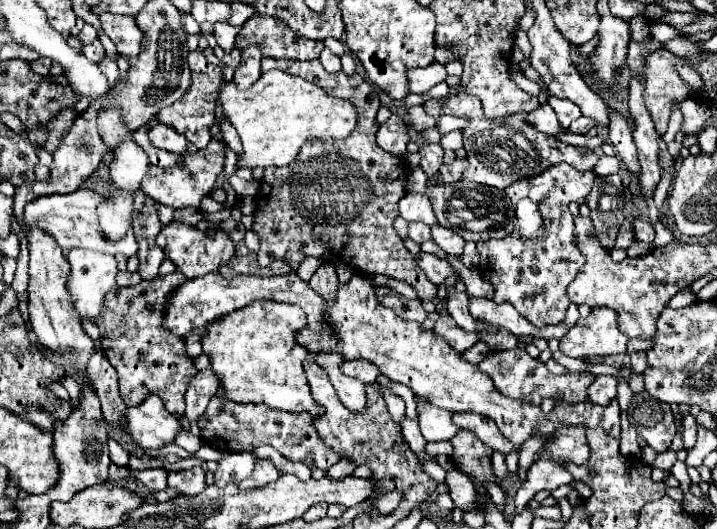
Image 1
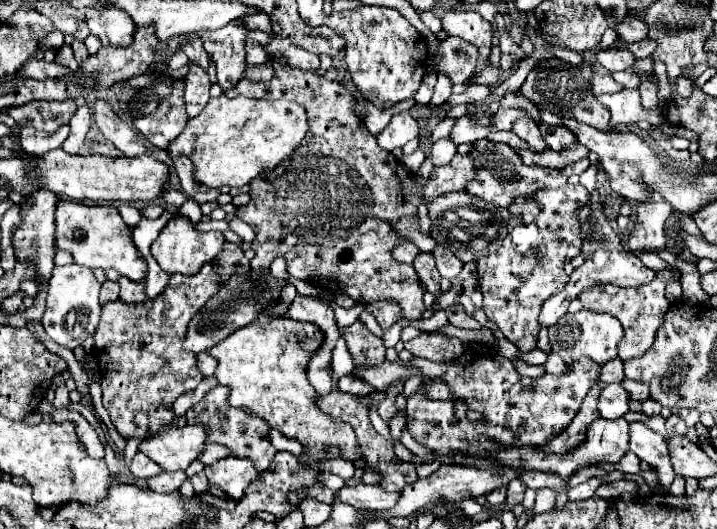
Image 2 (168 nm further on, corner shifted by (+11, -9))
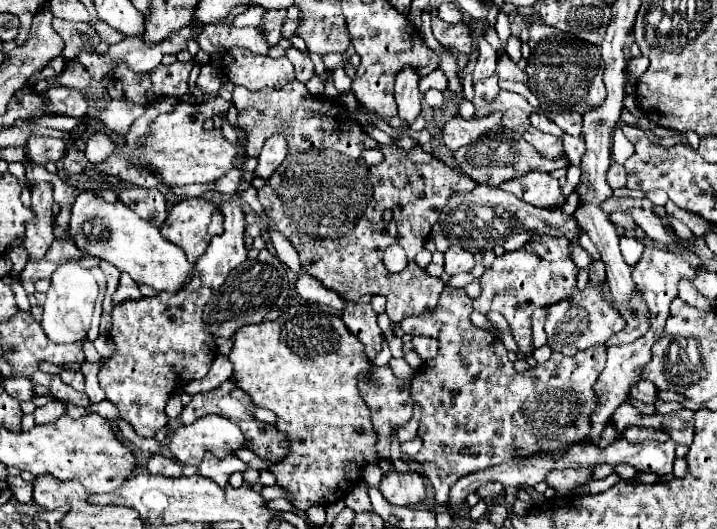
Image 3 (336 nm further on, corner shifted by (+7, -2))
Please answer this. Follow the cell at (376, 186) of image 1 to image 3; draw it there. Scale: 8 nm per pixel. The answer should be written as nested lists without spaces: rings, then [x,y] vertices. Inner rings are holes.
[[[292,81],[292,83],[288,83],[288,85],[284,85],[284,87],[282,87],[282,89],[280,89],[280,91],[266,91],[266,89],[262,89],[262,91],[258,91],[258,93],[246,93],[246,89],[244,89],[244,91],[242,91],[242,89],[240,89],[240,87],[236,87],[236,89],[234,89],[234,93],[232,93],[232,99],[234,99],[234,105],[236,105],[236,109],[238,109],[238,125],[240,125],[240,127],[242,127],[242,129],[244,129],[244,131],[246,131],[246,133],[248,133],[248,143],[246,143],[246,151],[248,151],[248,155],[250,155],[250,157],[254,157],[254,155],[258,155],[258,153],[260,153],[260,149],[262,149],[262,145],[264,145],[264,141],[266,141],[266,139],[268,139],[268,137],[272,137],[272,135],[274,135],[274,133],[282,133],[282,135],[284,135],[284,137],[286,137],[286,139],[288,139],[288,155],[286,155],[286,161],[284,161],[284,163],[282,163],[282,165],[280,165],[280,169],[278,169],[278,171],[276,171],[276,173],[274,173],[274,175],[272,175],[272,177],[270,177],[270,179],[268,179],[268,183],[266,183],[266,187],[262,187],[262,189],[260,189],[260,191],[258,191],[258,201],[260,201],[260,203],[262,203],[262,207],[264,207],[264,209],[266,209],[266,211],[268,211],[268,215],[270,215],[270,219],[272,219],[272,221],[274,221],[274,223],[276,223],[276,227],[278,227],[278,231],[280,231],[280,233],[282,233],[282,235],[284,235],[284,237],[286,237],[286,239],[288,239],[288,241],[290,241],[290,243],[292,243],[292,245],[294,245],[294,247],[296,247],[296,251],[298,251],[298,255],[300,255],[300,263],[302,263],[302,267],[306,267],[306,271],[308,271],[308,273],[312,273],[312,275],[314,275],[314,277],[318,277],[318,279],[320,279],[320,281],[322,281],[322,283],[324,283],[324,285],[326,285],[326,287],[330,287],[330,289],[332,289],[332,291],[336,291],[336,293],[338,293],[338,295],[342,295],[342,297],[344,297],[344,299],[346,299],[346,301],[358,301],[358,299],[360,299],[360,297],[362,297],[362,295],[384,295],[384,297],[386,297],[386,299],[388,299],[388,317],[390,317],[390,321],[392,321],[392,323],[398,323],[398,321],[402,321],[402,319],[404,319],[404,317],[406,317],[406,315],[410,315],[410,313],[424,313],[424,309],[430,309],[430,307],[434,307],[434,305],[436,305],[436,301],[438,301],[438,297],[440,297],[440,293],[442,293],[442,287],[444,287],[444,281],[442,281],[442,279],[438,279],[438,277],[432,277],[432,275],[428,275],[428,273],[426,273],[426,271],[422,271],[422,269],[420,269],[420,267],[418,267],[418,265],[416,265],[416,263],[414,263],[414,257],[416,257],[416,255],[418,255],[418,253],[420,253],[420,251],[422,251],[422,247],[424,247],[424,243],[426,243],[426,239],[428,239],[428,235],[430,235],[430,229],[432,229],[432,225],[434,225],[434,223],[436,223],[436,221],[438,221],[438,219],[440,219],[440,213],[442,213],[442,209],[444,209],[444,207],[446,207],[446,205],[448,205],[448,199],[450,199],[450,197],[452,197],[452,195],[456,195],[456,193],[468,193],[468,191],[472,191],[472,189],[474,189],[474,187],[476,187],[476,183],[474,183],[474,181],[468,181],[468,177],[464,177],[464,175],[462,175],[462,173],[458,173],[458,169],[450,169],[450,167],[446,167],[446,165],[444,165],[444,163],[440,163],[440,161],[436,161],[436,159],[434,159],[434,157],[432,157],[432,155],[430,155],[430,153],[424,153],[424,151],[422,151],[422,147],[418,147],[418,145],[416,145],[416,147],[412,147],[412,149],[410,149],[410,153],[408,153],[408,151],[404,151],[404,149],[400,149],[400,147],[396,147],[396,145],[384,145],[384,147],[380,147],[380,145],[376,145],[376,141],[374,141],[374,139],[370,139],[370,137],[368,137],[368,135],[364,135],[364,131],[362,131],[362,127],[360,127],[360,125],[358,125],[358,123],[354,123],[354,121],[350,121],[350,119],[348,119],[348,111],[346,111],[346,109],[344,109],[344,107],[342,107],[342,105],[340,105],[340,103],[338,103],[338,101],[328,101],[328,99],[316,99],[316,97],[312,97],[312,95],[308,95],[308,91],[306,91],[306,85],[304,85],[304,83],[300,83],[300,81]],[[376,147],[380,147],[380,151],[382,151],[382,153],[384,153],[384,163],[380,163],[380,165],[374,165],[374,167],[372,167],[372,165],[366,165],[366,163],[364,163],[364,161],[362,161],[362,151],[364,151],[364,149],[376,149]],[[388,209],[390,209],[390,211],[392,211],[392,219],[390,219],[390,221],[386,221],[386,219],[384,219],[384,211],[388,211]],[[392,243],[398,243],[398,245],[402,245],[402,247],[404,247],[404,249],[406,249],[406,253],[408,253],[408,259],[410,259],[410,263],[408,263],[408,267],[406,267],[406,271],[402,271],[402,273],[390,273],[390,271],[386,271],[386,267],[384,267],[384,263],[382,263],[382,253],[384,253],[384,249],[386,249],[386,247],[388,247],[388,245],[392,245]]]

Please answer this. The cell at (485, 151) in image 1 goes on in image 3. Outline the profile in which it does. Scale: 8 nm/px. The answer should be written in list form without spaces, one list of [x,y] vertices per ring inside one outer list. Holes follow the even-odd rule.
[[[528,173],[528,177],[508,181],[508,185],[502,185],[500,189],[514,193],[518,199],[536,207],[562,207],[566,203],[558,179],[548,173]]]

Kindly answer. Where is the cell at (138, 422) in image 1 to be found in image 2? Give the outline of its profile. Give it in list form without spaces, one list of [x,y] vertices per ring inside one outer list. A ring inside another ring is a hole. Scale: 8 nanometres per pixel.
[[[184,426],[184,428],[168,428],[156,434],[148,434],[138,450],[144,452],[154,462],[162,464],[168,472],[186,470],[200,452],[204,452],[204,432],[200,426]]]

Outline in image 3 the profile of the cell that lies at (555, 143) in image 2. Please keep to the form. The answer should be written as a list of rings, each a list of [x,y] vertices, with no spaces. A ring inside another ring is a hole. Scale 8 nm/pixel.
[[[564,135],[564,153],[570,161],[570,165],[580,165],[580,159],[584,155],[584,139],[582,137],[572,137],[572,135]]]

